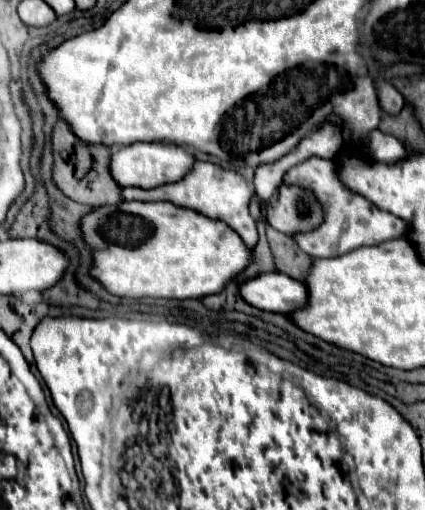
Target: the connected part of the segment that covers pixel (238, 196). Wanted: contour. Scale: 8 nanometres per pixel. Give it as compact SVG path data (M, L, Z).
M199 161L189 175L185 175L185 179L177 181L177 183L167 183L161 187L153 187L153 189L141 189L141 187L125 187L123 195L127 201L171 201L175 205L181 207L189 207L195 209L207 217L213 219L223 219L229 227L233 227L245 241L247 247L254 249L259 239L256 223L253 223L253 217L249 213L249 205L251 199L255 195L253 187L247 183L247 179L233 171L233 169L223 169L215 163L203 163Z

